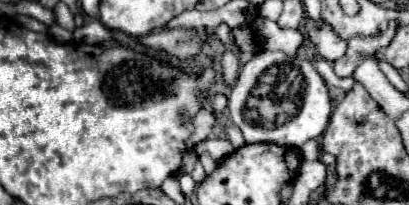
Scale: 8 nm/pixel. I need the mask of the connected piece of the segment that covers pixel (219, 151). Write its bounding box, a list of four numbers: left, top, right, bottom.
[195,137,233,161]

